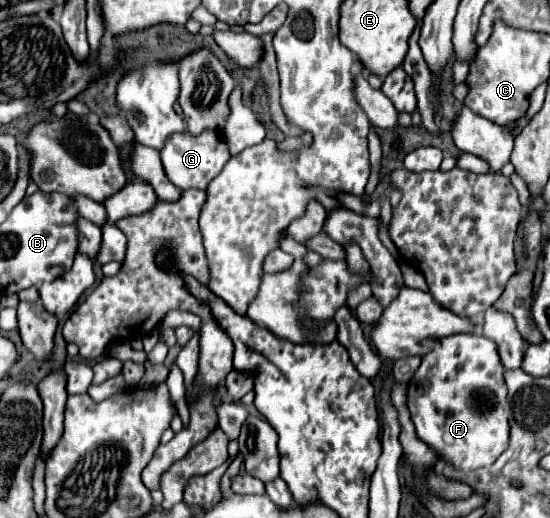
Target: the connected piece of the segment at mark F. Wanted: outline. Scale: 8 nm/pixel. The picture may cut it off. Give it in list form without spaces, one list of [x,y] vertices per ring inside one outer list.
[[[477,333],[425,339],[429,349],[407,387],[407,407],[417,437],[457,471],[489,467],[509,445],[507,387],[497,343]]]

